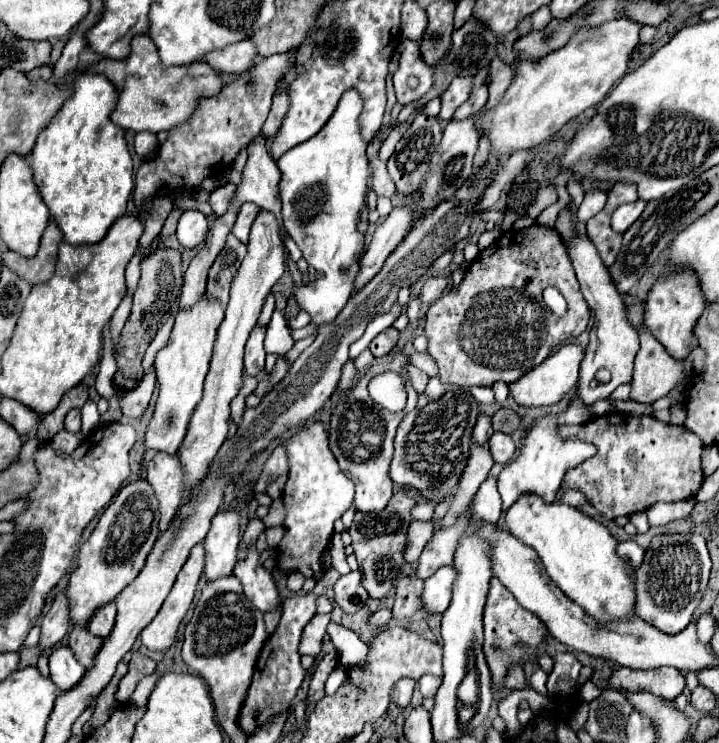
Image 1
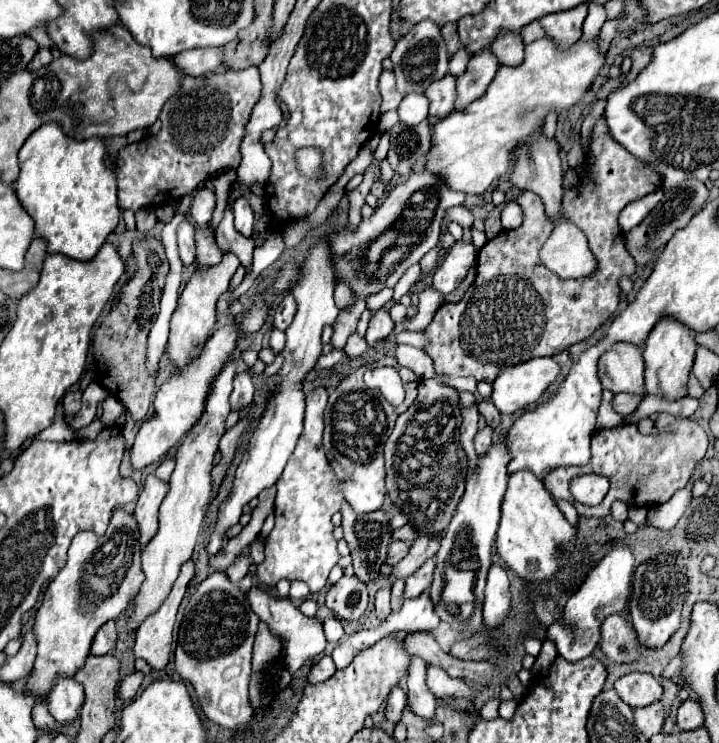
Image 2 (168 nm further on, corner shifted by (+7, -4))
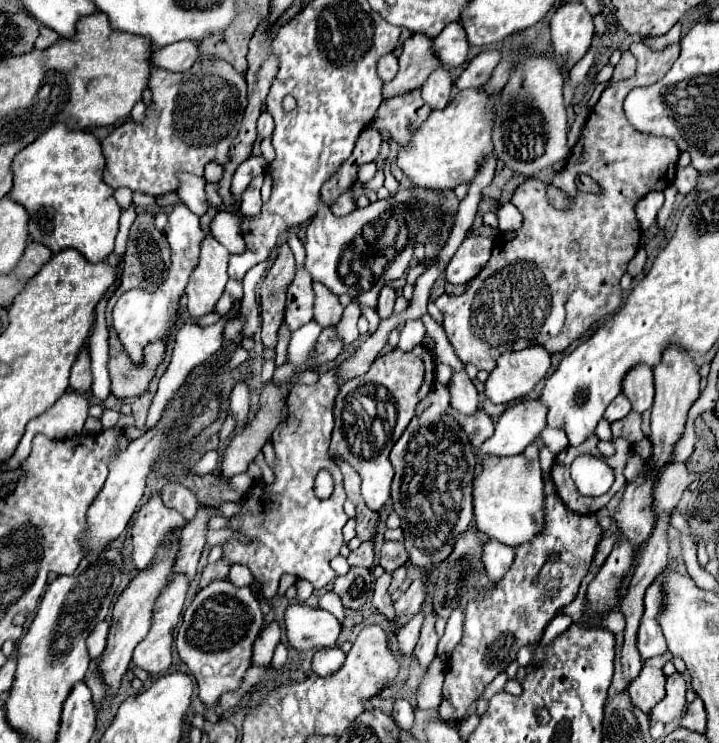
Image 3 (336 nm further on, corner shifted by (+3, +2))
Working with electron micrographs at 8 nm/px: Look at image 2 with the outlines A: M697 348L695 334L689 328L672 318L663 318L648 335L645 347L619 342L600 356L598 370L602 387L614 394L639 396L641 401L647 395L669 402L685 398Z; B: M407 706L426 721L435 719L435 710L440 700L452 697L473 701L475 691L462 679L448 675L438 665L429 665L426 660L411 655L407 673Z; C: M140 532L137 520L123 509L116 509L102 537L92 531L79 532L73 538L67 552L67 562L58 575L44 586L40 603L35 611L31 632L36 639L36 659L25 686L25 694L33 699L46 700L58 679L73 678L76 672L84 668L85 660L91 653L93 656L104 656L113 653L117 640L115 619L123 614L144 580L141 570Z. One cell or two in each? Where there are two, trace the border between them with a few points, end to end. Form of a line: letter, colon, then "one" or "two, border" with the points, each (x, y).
A: two, border (643, 347), (644, 389), (647, 394)
B: two, border (429, 665), (424, 677), (425, 684), (438, 701)
C: two, border (114, 620), (109, 619), (95, 633), (90, 645), (91, 652)

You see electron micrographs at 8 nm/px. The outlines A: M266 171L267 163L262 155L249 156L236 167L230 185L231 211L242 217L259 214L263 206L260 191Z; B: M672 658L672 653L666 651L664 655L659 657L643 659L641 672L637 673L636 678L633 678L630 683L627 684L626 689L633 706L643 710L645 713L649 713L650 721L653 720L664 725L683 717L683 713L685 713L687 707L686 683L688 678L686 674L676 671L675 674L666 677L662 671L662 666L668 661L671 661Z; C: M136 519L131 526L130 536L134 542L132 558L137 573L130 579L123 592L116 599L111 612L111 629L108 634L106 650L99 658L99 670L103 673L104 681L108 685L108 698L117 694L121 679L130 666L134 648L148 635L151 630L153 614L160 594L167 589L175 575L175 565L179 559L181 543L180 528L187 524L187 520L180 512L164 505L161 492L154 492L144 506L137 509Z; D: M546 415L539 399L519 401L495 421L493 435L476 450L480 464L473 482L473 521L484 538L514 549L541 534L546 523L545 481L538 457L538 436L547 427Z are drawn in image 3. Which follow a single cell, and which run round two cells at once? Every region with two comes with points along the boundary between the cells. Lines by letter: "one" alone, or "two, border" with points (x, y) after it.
A: two, border (262, 175), (260, 173), (256, 175), (243, 190), (237, 207), (238, 211)
B: two, border (667, 677), (664, 685), (665, 693), (651, 708), (649, 713)
C: two, border (178, 530), (171, 530), (160, 541), (148, 564), (137, 569)
D: two, border (537, 441), (534, 440), (519, 453), (505, 456), (488, 456), (479, 462)

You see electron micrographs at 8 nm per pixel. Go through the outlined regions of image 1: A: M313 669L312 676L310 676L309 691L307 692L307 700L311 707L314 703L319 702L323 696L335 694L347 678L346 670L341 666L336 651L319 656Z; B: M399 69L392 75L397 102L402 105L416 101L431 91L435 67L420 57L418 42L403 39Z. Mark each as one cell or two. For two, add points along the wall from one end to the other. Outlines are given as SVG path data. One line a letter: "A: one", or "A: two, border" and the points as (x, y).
A: two, border (339, 662), (324, 682), (323, 690), (326, 695)
B: one

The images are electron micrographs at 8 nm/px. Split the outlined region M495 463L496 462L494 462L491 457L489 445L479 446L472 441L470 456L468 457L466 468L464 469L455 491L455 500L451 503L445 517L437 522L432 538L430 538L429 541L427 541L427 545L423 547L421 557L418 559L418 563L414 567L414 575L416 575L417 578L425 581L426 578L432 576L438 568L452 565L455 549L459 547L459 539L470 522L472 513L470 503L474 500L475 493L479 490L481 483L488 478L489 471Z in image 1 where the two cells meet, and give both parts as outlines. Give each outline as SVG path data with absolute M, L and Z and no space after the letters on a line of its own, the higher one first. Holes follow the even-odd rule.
M472 441L466 468L455 491L455 500L451 503L445 517L438 521L436 526L450 527L455 523L455 519L466 512L474 500L475 493L479 490L481 483L488 478L489 471L495 463L491 457L489 445L479 446Z
M468 507L461 517L455 519L450 527L442 528L435 526L432 538L421 551L421 557L415 565L414 575L417 578L426 580L432 576L438 568L452 565L455 549L459 547L459 539L464 529L467 529L470 522L472 507Z

